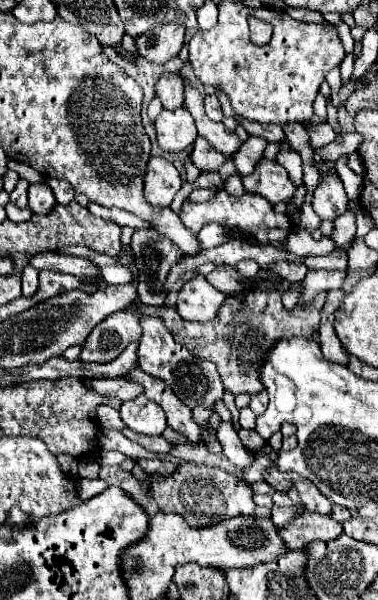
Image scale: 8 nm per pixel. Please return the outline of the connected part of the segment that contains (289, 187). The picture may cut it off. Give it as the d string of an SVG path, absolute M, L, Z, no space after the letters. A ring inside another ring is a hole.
M261 160L253 174L241 178L243 188L253 194L269 198L273 204L287 202L295 194L295 184L291 182L287 170L275 160Z

